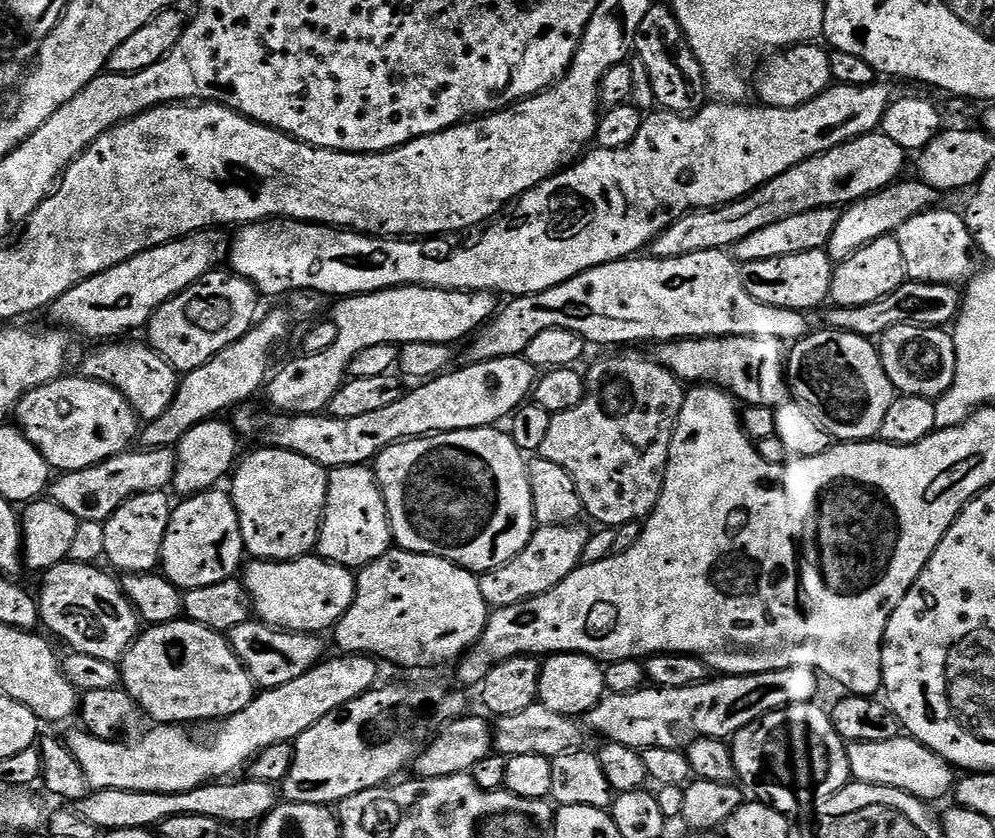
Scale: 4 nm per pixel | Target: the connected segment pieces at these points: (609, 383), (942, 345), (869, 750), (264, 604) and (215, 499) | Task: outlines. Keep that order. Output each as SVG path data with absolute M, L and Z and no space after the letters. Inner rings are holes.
M620 350L617 356L604 356L589 372L586 372L586 391L584 401L578 406L574 406L565 412L555 413L554 422L550 426L550 430L546 434L546 442L542 442L539 455L550 462L558 462L558 466L562 466L562 470L566 470L566 474L570 474L570 478L576 487L576 493L580 495L580 502L585 513L588 512L600 524L609 524L612 530L622 527L624 523L634 523L643 521L651 516L656 503L660 497L660 491L664 485L664 475L666 474L666 466L668 465L668 455L670 454L670 442L674 434L674 426L678 422L678 414L682 410L682 402L684 401L685 385L670 370L662 367L654 358L648 360L644 356L639 356L636 350Z
M920 323L895 325L879 337L880 360L884 363L888 377L897 393L905 396L926 396L939 398L955 380L956 374L956 347L952 341L952 332L943 327L925 327Z
M902 734L890 742L852 744L848 749L848 757L853 777L859 783L897 788L925 802L942 799L958 784L957 773L948 761L907 734Z
M309 554L306 556L300 556L296 560L257 560L255 558L249 559L242 568L242 583L248 597L252 599L252 610L253 613L263 623L269 624L272 628L280 628L283 632L311 632L313 634L324 634L324 631L335 629L337 621L341 620L346 614L346 610L350 610L350 606L354 602L356 597L356 576L354 575L353 569L343 568L340 564L332 564L329 560L320 559L319 555Z
M209 490L198 492L191 498L181 499L172 509L172 517L166 526L166 538L162 538L162 554L159 567L162 575L181 590L198 586L214 586L214 582L233 579L241 571L246 560L244 539L240 529L240 519L227 491Z

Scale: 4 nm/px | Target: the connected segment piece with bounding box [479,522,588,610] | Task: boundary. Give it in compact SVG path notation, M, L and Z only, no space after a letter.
M577 522L537 527L530 542L526 542L526 550L522 550L522 554L493 572L483 573L479 577L480 589L489 609L514 606L523 600L546 594L563 582L575 568L580 567L585 559L584 551L588 548L588 532L582 525L583 523Z

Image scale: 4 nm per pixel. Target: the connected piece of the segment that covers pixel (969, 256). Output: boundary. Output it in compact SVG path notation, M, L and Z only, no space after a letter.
M937 206L915 219L902 229L904 257L913 281L959 285L976 275L977 249L974 247L974 232L956 212Z

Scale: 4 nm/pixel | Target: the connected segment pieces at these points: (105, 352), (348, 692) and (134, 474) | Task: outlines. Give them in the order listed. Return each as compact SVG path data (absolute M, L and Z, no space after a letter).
M104 342L84 360L83 375L89 380L97 380L114 390L118 390L128 400L128 405L136 411L141 421L151 422L162 418L170 410L176 392L180 388L181 377L175 368L166 362L147 343L120 344L124 342Z
M359 654L337 657L337 660L328 658L315 664L302 678L286 682L286 686L261 691L245 708L238 710L238 714L227 717L209 740L195 740L184 726L156 724L136 745L116 744L115 739L103 740L85 730L70 733L66 743L74 758L78 758L78 766L82 766L89 789L189 792L203 784L231 777L236 774L231 772L238 771L243 764L244 767L251 765L265 748L295 742L314 722L326 718L326 714L371 692L377 683L377 661Z
M144 448L140 452L125 450L109 460L77 472L61 472L51 481L50 499L62 510L70 510L78 521L103 524L130 499L147 492L162 492L171 485L176 473L176 449Z

